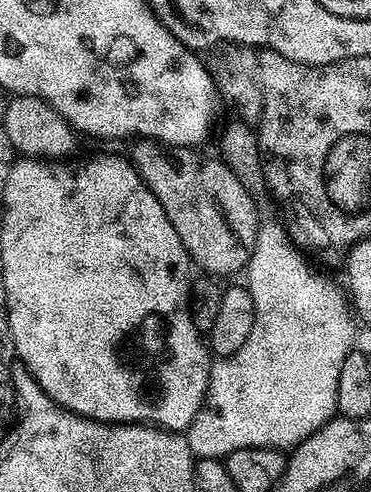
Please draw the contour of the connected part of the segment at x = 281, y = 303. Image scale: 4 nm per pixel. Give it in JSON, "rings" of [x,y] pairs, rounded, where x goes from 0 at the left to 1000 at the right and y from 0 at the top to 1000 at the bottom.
{"rings":[[[709,453],[690,465],[690,490],[679,522],[668,526],[663,547],[663,583],[668,596],[685,606],[685,671],[674,671],[674,687],[652,695],[652,705],[631,720],[585,730],[561,752],[561,791],[550,803],[550,821],[534,833],[523,858],[501,872],[507,904],[520,929],[544,935],[590,935],[609,931],[631,915],[655,911],[741,911],[747,915],[784,915],[801,902],[811,902],[846,874],[865,870],[873,860],[908,843],[906,819],[911,817],[911,758],[922,752],[922,736],[933,736],[933,720],[954,713],[949,699],[949,646],[938,638],[935,612],[916,602],[911,587],[857,559],[819,537],[806,516],[782,500],[776,480],[749,455]]]}

